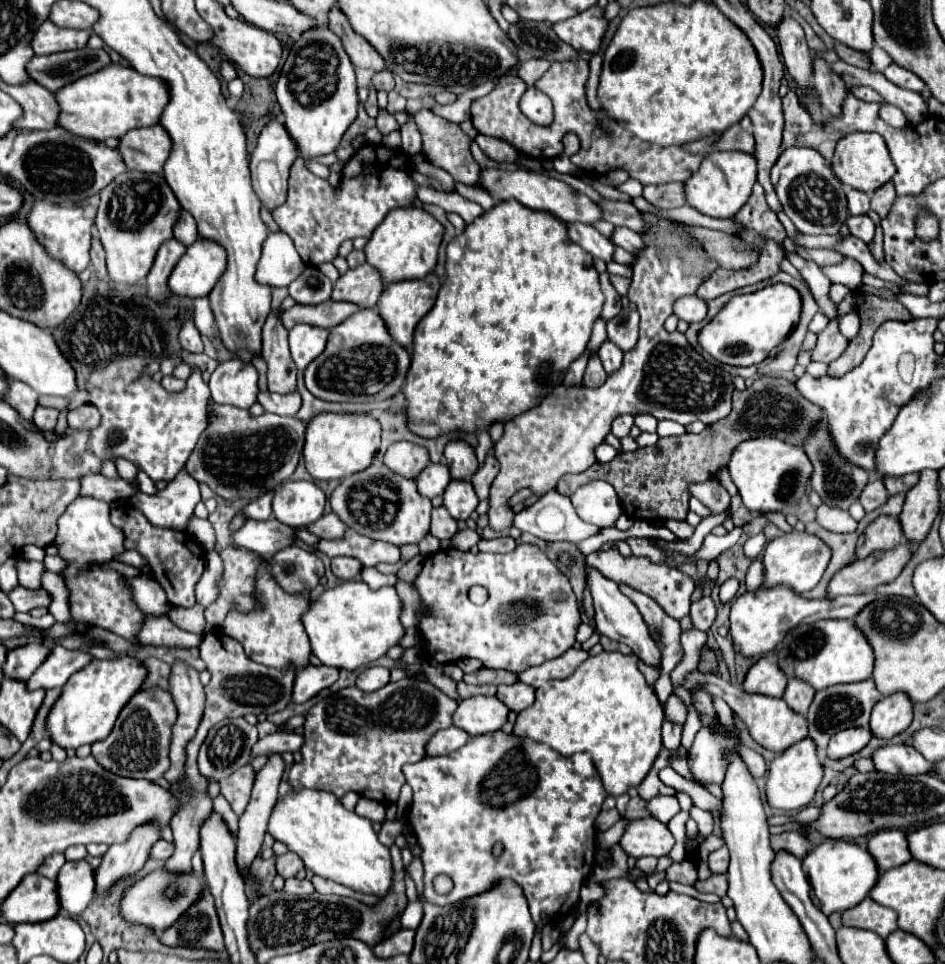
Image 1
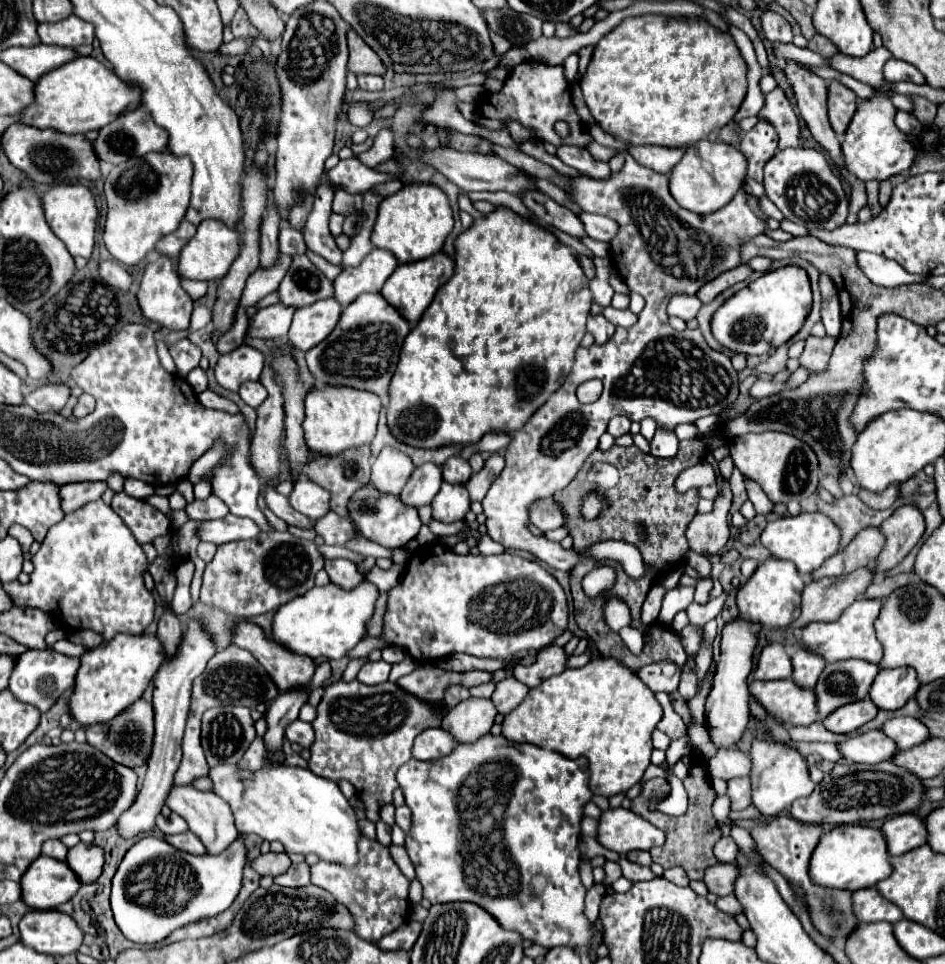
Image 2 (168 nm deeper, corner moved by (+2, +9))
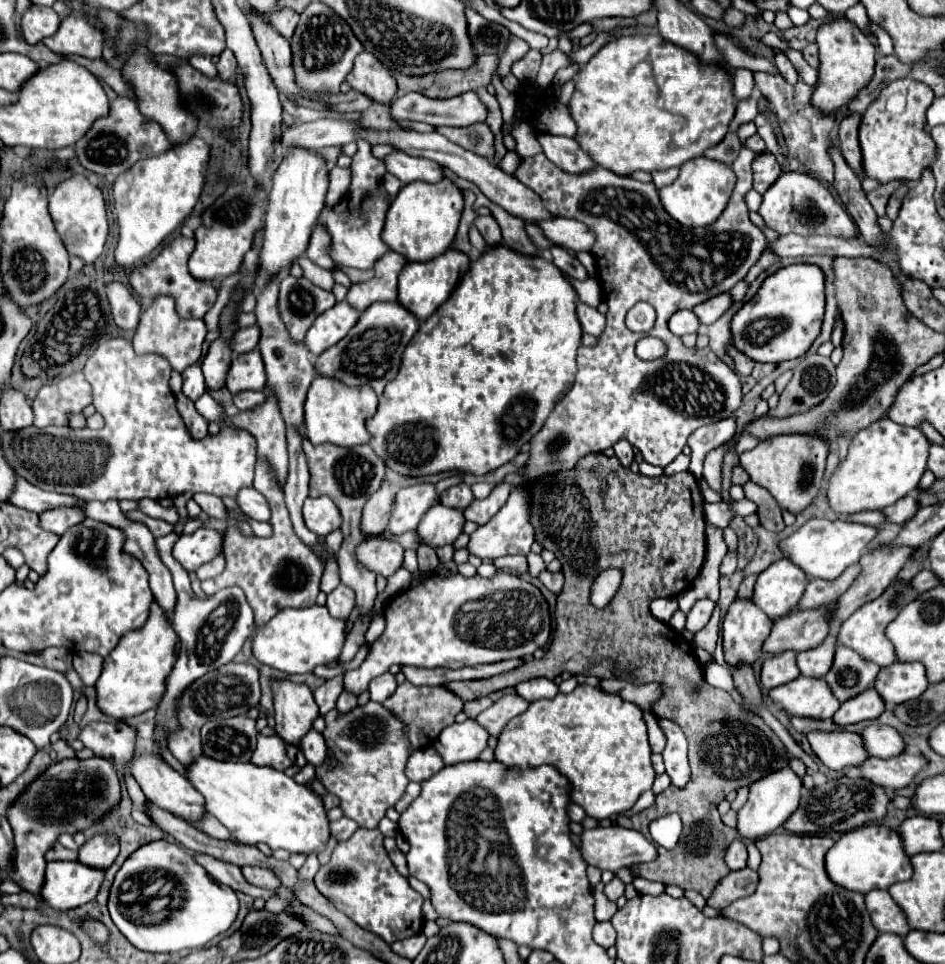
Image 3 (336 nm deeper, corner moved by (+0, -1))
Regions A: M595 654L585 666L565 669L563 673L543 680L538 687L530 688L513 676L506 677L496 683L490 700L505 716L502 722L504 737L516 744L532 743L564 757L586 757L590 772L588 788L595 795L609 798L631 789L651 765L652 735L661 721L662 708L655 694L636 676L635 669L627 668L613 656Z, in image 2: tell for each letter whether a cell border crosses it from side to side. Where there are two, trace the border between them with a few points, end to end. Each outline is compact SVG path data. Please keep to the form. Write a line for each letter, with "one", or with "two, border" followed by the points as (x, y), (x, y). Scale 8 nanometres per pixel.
A: two, border (530, 688), (521, 702), (504, 715)

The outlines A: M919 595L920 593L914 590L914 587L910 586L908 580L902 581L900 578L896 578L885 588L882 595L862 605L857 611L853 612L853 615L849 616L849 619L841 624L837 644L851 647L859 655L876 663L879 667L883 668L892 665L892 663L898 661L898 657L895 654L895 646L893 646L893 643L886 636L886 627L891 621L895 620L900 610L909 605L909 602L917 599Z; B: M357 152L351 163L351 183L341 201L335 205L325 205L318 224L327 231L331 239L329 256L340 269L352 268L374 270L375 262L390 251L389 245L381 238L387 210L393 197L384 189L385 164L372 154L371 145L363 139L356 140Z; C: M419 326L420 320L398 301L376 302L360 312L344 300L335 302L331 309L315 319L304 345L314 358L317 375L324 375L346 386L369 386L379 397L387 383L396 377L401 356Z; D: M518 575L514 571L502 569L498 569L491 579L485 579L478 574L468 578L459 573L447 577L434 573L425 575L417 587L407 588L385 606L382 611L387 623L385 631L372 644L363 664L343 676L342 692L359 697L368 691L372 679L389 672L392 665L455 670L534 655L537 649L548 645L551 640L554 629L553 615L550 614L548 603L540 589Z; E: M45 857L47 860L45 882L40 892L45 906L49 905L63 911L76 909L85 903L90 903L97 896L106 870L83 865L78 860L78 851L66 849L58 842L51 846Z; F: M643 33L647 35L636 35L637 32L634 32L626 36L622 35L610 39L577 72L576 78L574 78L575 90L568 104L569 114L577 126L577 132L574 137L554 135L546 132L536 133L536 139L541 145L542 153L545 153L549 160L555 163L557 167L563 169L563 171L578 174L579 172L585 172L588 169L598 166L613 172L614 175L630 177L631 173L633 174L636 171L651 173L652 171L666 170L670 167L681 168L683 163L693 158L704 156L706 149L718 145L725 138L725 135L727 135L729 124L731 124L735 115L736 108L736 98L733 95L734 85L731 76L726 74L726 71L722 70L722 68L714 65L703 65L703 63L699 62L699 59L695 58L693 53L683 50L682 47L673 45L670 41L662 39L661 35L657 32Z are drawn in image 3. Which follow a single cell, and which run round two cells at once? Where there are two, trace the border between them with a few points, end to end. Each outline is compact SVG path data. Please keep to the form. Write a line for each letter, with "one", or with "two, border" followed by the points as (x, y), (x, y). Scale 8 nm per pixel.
A: one
B: one
C: two, border (361, 312), (356, 323), (339, 340), (314, 358)
D: one
E: two, border (77, 860), (53, 860), (47, 862)
F: two, border (572, 137), (583, 151), (595, 165)

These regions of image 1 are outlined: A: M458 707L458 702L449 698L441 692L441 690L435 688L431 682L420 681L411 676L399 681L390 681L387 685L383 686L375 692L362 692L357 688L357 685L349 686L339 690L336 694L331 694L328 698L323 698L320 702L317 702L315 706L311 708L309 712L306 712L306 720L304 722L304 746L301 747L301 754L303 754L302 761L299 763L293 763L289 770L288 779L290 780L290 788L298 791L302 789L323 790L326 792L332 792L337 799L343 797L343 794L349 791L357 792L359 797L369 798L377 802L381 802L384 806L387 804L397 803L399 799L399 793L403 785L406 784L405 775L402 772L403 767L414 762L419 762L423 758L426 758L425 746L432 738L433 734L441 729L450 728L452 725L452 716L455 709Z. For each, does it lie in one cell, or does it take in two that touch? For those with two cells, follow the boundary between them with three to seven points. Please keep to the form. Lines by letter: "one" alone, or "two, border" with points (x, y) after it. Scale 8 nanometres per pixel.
A: one

